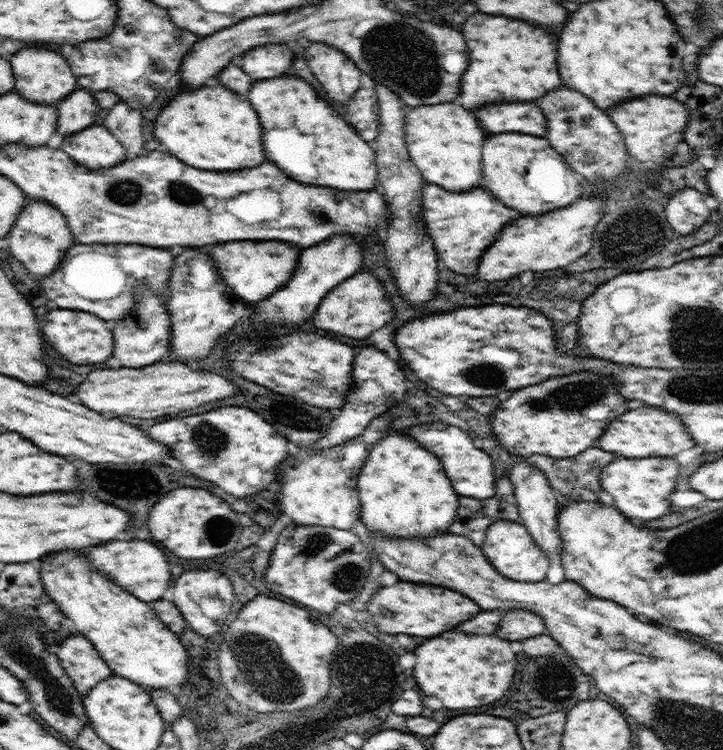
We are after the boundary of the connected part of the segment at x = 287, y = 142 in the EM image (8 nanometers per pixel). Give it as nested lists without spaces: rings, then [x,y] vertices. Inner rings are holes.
[[[282,76],[258,80],[252,84],[248,98],[260,116],[262,130],[266,130],[262,142],[264,154],[286,176],[340,190],[372,190],[378,184],[374,152],[305,78]]]

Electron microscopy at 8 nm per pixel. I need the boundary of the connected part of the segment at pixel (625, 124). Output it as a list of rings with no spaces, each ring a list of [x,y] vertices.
[[[640,96],[612,106],[607,115],[622,135],[630,156],[640,162],[654,162],[662,166],[677,153],[676,147],[678,142],[681,142],[680,138],[688,124],[688,113],[682,102],[670,96]]]

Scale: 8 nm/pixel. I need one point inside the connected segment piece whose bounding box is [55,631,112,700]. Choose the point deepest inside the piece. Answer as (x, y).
(80, 660)

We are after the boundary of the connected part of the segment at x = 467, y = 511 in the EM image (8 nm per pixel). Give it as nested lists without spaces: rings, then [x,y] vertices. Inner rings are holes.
[[[507,468],[502,477],[495,482],[496,494],[486,500],[472,500],[468,496],[460,496],[460,508],[454,518],[454,522],[449,524],[454,530],[454,534],[468,536],[476,546],[484,542],[484,534],[490,523],[497,520],[518,521],[519,511],[515,499],[514,489],[511,484]]]

